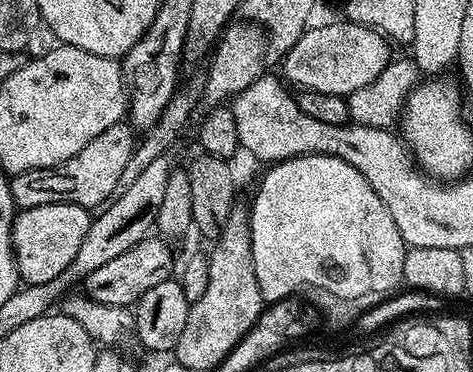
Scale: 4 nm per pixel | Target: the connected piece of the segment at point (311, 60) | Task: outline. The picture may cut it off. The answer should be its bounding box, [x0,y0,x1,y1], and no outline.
[282,20,393,98]

